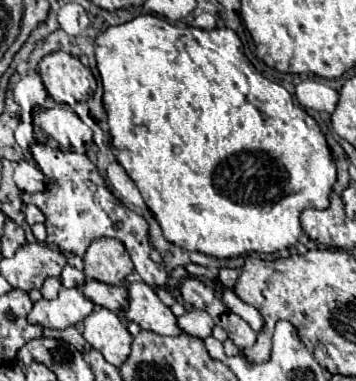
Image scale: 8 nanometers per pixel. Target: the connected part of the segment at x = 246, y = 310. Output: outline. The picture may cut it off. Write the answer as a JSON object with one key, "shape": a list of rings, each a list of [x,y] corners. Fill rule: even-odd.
{"shape":[[[226,288],[226,292],[222,294],[222,300],[224,300],[224,304],[226,304],[232,312],[236,312],[238,316],[242,316],[256,332],[262,330],[262,326],[264,326],[262,314],[260,314],[254,306],[250,306],[250,304],[238,300],[238,296],[234,296],[234,292],[230,292],[230,288]]]}

